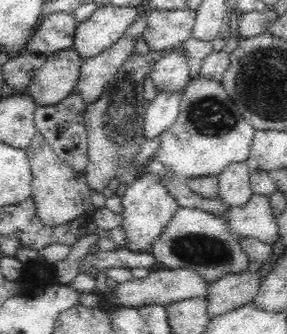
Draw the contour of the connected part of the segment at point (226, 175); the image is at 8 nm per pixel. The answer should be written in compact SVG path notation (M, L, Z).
M246 161L230 163L218 175L219 196L231 207L242 206L252 197L251 169Z

